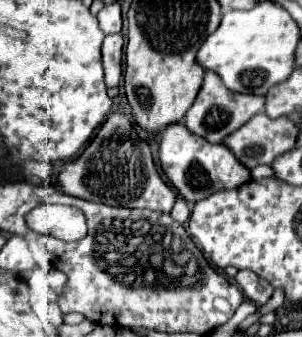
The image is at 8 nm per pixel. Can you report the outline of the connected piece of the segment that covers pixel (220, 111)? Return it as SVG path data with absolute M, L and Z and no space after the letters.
M205 72L199 96L193 102L193 106L189 108L183 124L195 136L201 136L209 142L221 142L225 136L235 132L237 128L241 128L245 122L249 122L259 112L263 112L263 96L237 94L237 92L225 88L225 84L221 84L219 76L213 76L213 72Z

